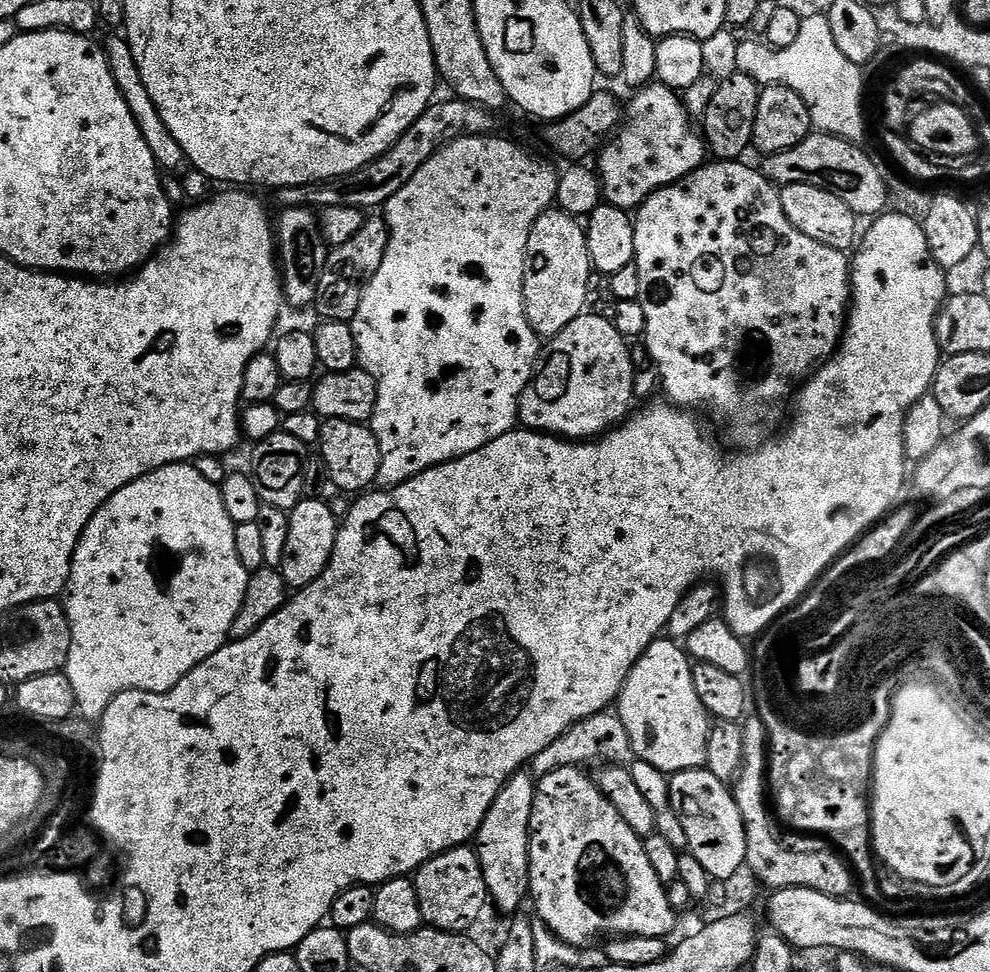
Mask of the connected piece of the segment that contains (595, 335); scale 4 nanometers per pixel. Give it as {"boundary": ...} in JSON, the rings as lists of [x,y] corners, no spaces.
{"boundary":[[[585,314],[543,345],[536,371],[520,399],[518,420],[525,429],[533,432],[547,432],[549,436],[583,442],[599,438],[623,424],[633,411],[632,395],[635,392],[636,368],[632,365],[632,352],[623,334],[606,317]]]}

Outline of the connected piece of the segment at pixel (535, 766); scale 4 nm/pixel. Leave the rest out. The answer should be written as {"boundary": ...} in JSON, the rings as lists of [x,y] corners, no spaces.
{"boundary":[[[605,710],[599,712],[598,715],[592,715],[590,718],[572,724],[566,734],[560,735],[550,746],[546,746],[542,753],[532,759],[530,771],[533,777],[540,779],[560,768],[588,766],[584,764],[596,762],[602,766],[612,764],[629,767],[633,760],[635,760],[633,744],[630,742],[629,734],[626,733],[626,728],[622,725],[619,715]]]}

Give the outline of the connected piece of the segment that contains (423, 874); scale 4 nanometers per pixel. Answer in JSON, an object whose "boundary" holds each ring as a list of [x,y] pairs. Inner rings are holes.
{"boundary":[[[472,846],[452,848],[430,861],[426,861],[414,873],[418,894],[418,906],[422,910],[424,924],[440,932],[467,933],[480,920],[484,907],[489,907],[486,878],[482,878],[482,866]]]}

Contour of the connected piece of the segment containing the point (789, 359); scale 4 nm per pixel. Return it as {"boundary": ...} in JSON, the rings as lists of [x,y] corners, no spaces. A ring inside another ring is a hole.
{"boundary":[[[716,160],[705,163],[704,167],[694,170],[684,180],[677,184],[667,184],[665,188],[660,188],[650,198],[643,200],[639,208],[634,212],[634,250],[636,258],[634,261],[635,295],[640,298],[640,308],[644,311],[644,344],[648,347],[648,356],[656,363],[656,372],[660,375],[660,380],[664,383],[664,392],[671,403],[685,409],[695,410],[697,413],[709,412],[716,420],[729,420],[732,424],[768,424],[776,416],[775,404],[787,394],[788,388],[795,389],[813,370],[820,367],[828,357],[836,353],[840,347],[840,341],[844,335],[844,329],[848,322],[848,314],[852,303],[852,265],[849,257],[838,250],[830,250],[830,246],[822,246],[822,242],[814,242],[814,238],[806,238],[802,230],[794,230],[790,218],[786,218],[786,210],[782,210],[782,198],[780,188],[768,179],[767,175],[759,167],[751,168],[740,160]]]}

